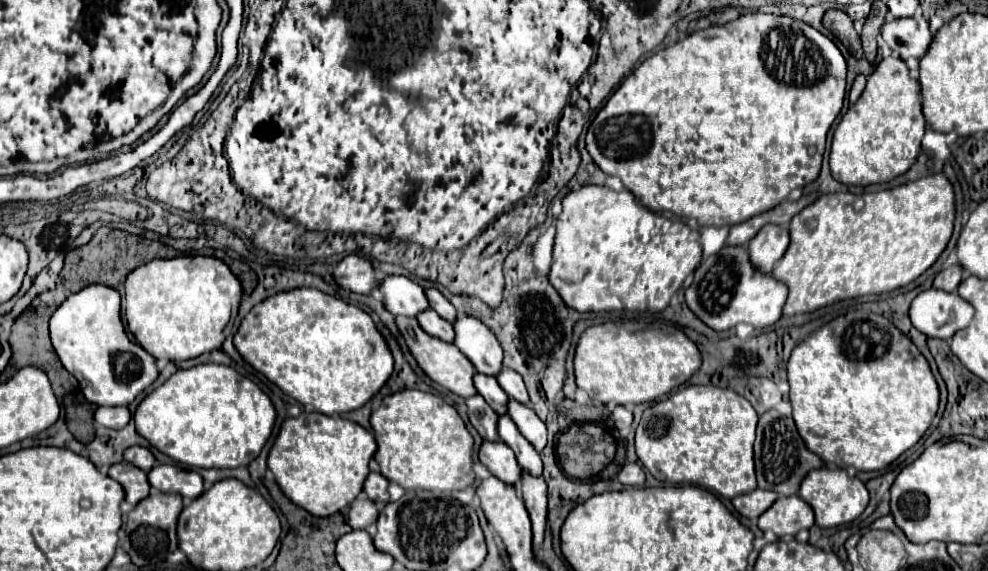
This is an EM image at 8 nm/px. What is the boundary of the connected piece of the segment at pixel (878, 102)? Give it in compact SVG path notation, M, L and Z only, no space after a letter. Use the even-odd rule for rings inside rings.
M884 58L870 74L862 98L842 116L834 130L830 150L832 176L842 184L868 186L904 174L920 152L924 128L926 122L922 116L918 82L910 78L900 58Z

